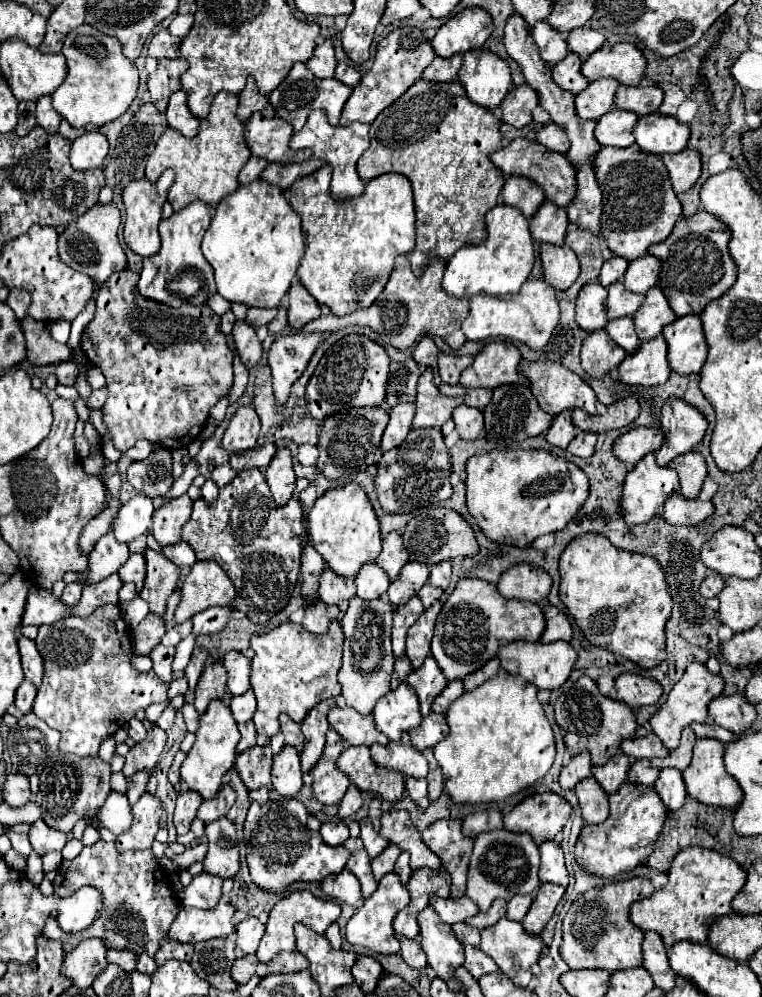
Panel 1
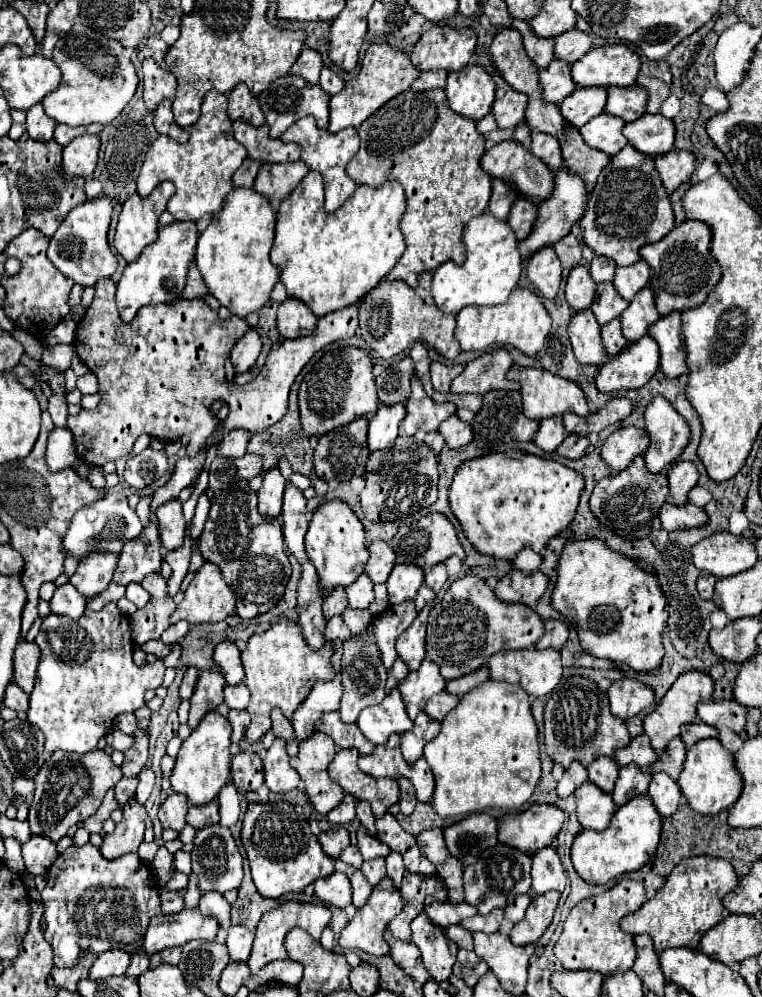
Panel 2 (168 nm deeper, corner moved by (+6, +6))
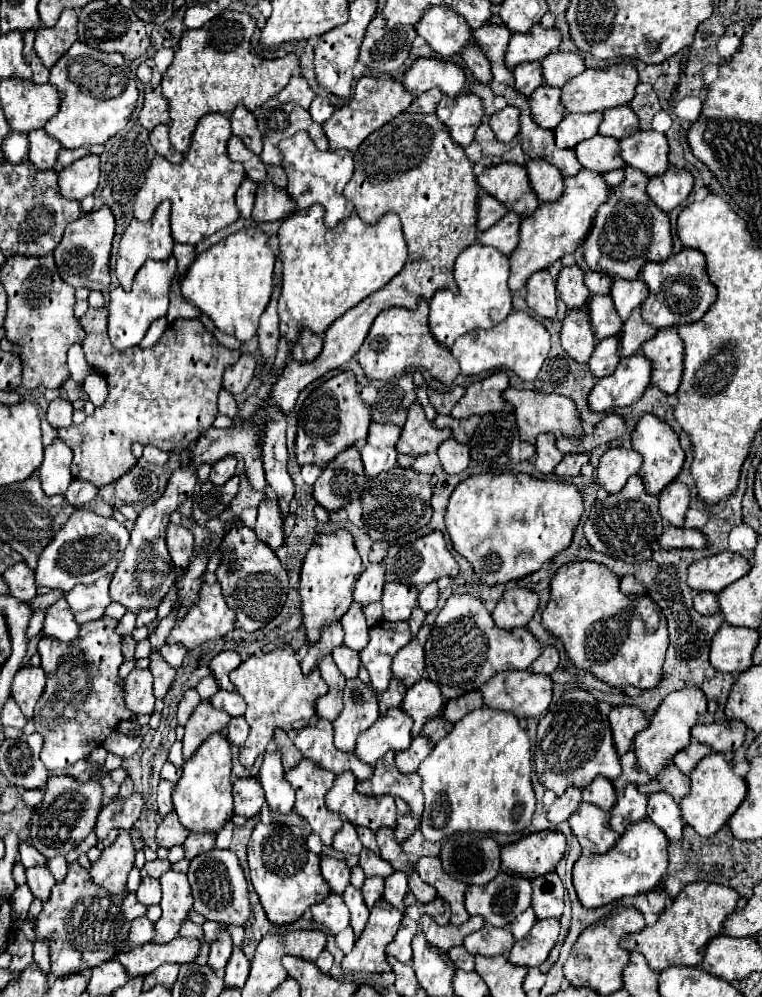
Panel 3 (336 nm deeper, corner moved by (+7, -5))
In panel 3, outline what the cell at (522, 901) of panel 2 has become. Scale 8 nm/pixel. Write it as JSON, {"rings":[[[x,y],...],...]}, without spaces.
{"rings":[[[531,907],[525,909],[523,913],[519,913],[519,915],[515,917],[515,921],[511,923],[511,933],[513,933],[513,937],[515,937],[515,939],[523,939],[523,937],[531,931],[535,919],[537,919],[537,917],[535,917],[535,913],[531,911]]]}

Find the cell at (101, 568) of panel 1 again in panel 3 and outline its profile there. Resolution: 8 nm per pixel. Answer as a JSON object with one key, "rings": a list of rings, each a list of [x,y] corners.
{"rings":[[[103,577],[93,585],[79,585],[73,587],[69,593],[65,593],[65,599],[79,625],[103,617],[105,607],[111,603],[109,581],[111,581],[109,577]]]}

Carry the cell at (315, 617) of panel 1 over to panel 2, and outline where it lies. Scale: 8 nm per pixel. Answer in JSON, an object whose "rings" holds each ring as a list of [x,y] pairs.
{"rings":[[[334,616],[334,618],[330,618],[330,620],[326,622],[326,632],[324,632],[324,636],[326,636],[326,640],[330,640],[330,642],[342,642],[342,644],[350,638],[350,630],[348,630],[348,626],[344,624],[342,616]]]}

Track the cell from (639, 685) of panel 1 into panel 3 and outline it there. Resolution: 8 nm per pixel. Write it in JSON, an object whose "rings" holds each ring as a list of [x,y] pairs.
{"rings":[[[635,705],[611,707],[609,723],[613,729],[613,741],[615,741],[619,755],[627,753],[631,743],[633,743],[633,737],[649,725],[645,713]]]}

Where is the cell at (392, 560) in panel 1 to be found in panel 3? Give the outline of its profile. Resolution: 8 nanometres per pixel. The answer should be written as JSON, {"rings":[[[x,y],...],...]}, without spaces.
{"rings":[[[371,563],[365,567],[361,577],[355,583],[353,599],[361,605],[369,605],[381,599],[385,585],[385,567],[381,563]]]}

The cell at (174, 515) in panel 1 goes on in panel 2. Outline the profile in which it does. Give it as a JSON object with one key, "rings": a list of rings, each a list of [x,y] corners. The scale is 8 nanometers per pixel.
{"rings":[[[170,500],[156,510],[156,518],[160,522],[160,538],[166,550],[176,550],[184,544],[186,536],[186,520],[182,516],[182,504],[178,500]]]}

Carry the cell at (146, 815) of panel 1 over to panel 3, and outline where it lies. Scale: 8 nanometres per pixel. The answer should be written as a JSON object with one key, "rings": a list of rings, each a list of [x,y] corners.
{"rings":[[[119,829],[119,835],[113,845],[101,851],[101,857],[91,863],[91,879],[111,893],[125,889],[127,875],[135,865],[135,847],[127,829]]]}

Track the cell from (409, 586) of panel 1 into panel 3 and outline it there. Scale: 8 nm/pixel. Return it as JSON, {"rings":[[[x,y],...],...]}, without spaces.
{"rings":[[[385,583],[381,603],[387,621],[407,621],[417,605],[417,589],[403,583]]]}

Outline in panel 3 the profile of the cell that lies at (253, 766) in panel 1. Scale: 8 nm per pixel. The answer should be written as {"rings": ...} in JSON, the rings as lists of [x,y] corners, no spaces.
{"rings":[[[255,777],[235,779],[233,783],[233,797],[235,797],[235,813],[253,817],[259,813],[261,805],[265,803],[263,787]]]}

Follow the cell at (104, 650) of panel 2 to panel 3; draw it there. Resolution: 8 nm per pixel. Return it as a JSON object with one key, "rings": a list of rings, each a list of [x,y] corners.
{"rings":[[[101,617],[81,625],[79,637],[71,643],[63,643],[55,637],[43,637],[39,641],[41,667],[47,673],[47,683],[43,695],[35,705],[35,731],[43,735],[41,761],[51,773],[65,773],[73,763],[87,759],[95,747],[101,747],[103,741],[115,731],[119,721],[131,721],[135,713],[125,705],[125,687],[119,683],[119,665],[123,663],[121,655],[121,637],[115,633],[117,619]]]}

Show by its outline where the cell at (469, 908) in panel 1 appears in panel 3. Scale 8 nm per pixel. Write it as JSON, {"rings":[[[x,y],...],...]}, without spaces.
{"rings":[[[423,915],[421,919],[421,931],[425,933],[427,941],[435,947],[439,947],[441,951],[449,951],[455,945],[461,945],[465,935],[469,935],[471,931],[477,931],[479,927],[483,927],[483,917],[469,917],[463,925],[437,925],[431,915]]]}

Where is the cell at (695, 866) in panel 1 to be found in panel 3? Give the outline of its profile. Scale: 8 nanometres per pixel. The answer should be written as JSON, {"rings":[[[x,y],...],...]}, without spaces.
{"rings":[[[707,881],[689,883],[677,899],[659,915],[653,927],[645,927],[639,933],[631,933],[621,939],[621,947],[627,951],[639,951],[645,955],[647,963],[655,971],[663,971],[671,965],[687,965],[695,967],[703,961],[705,945],[711,937],[719,935],[723,929],[723,919],[735,909],[739,901],[739,893],[731,887]]]}

